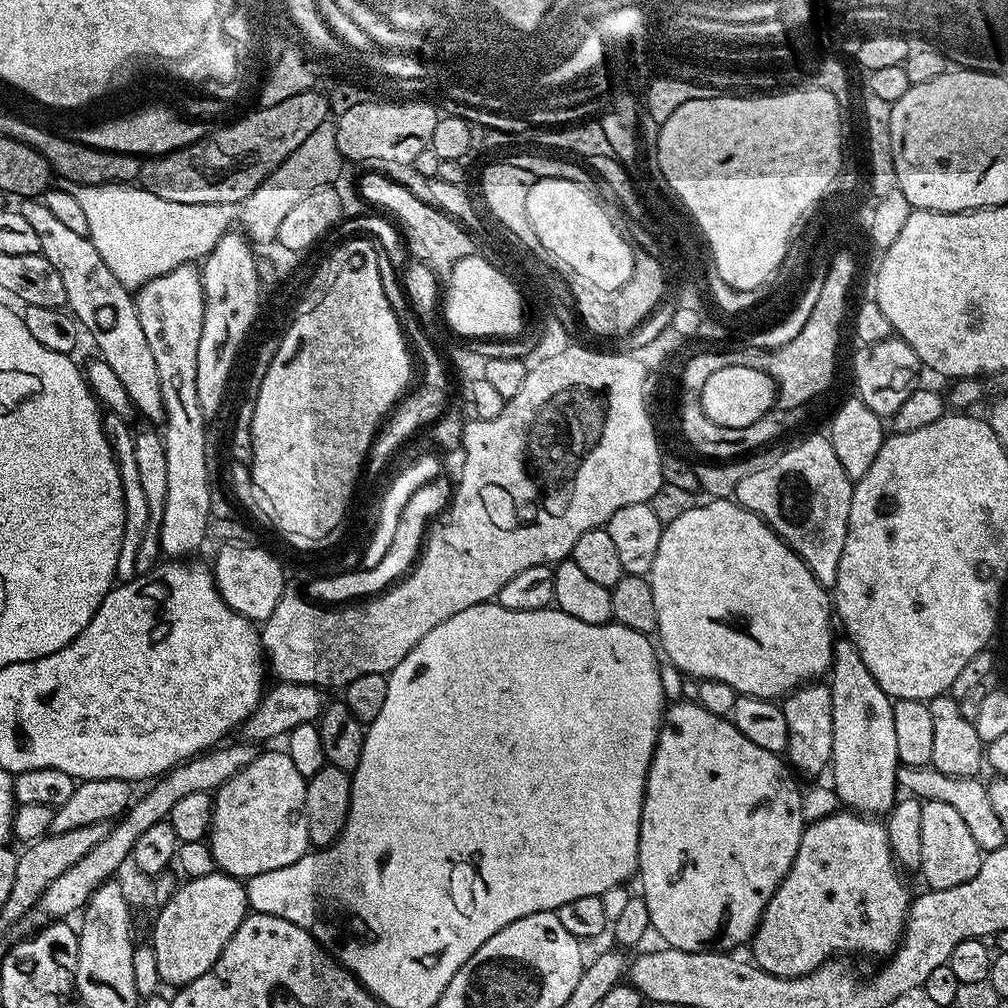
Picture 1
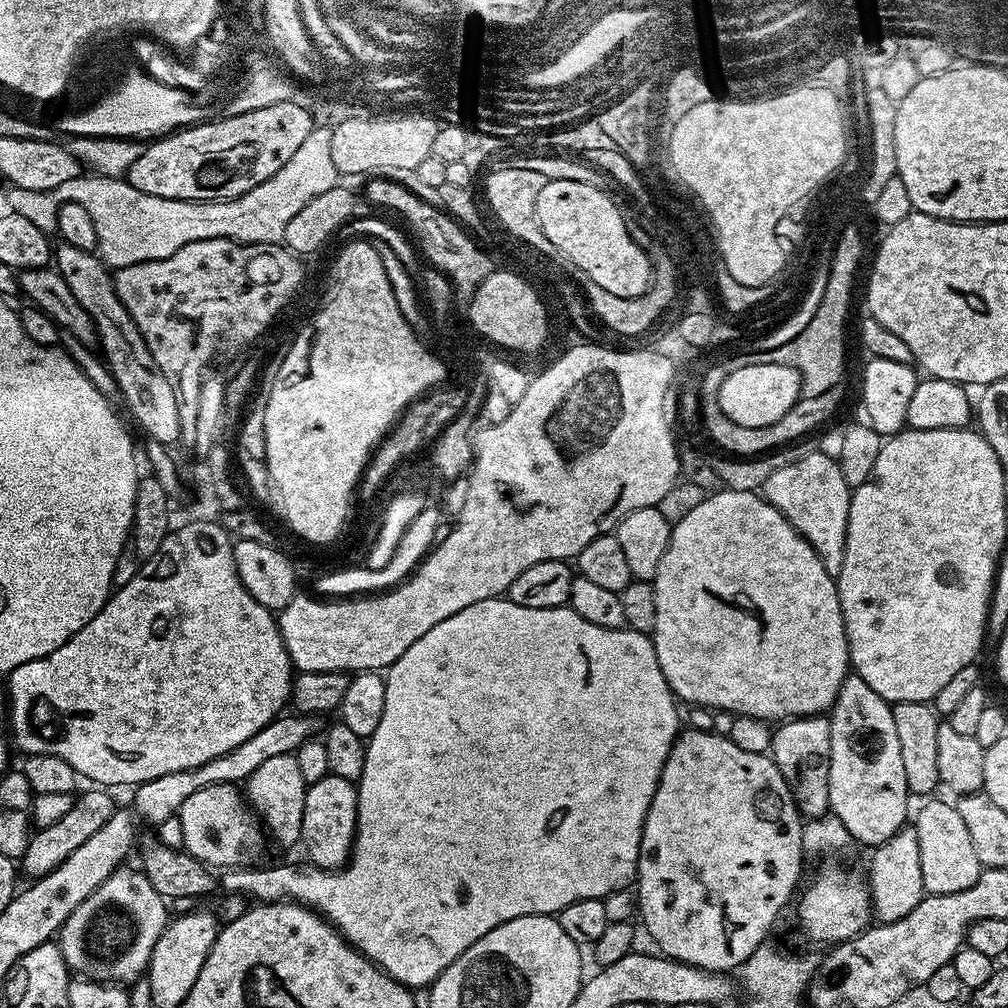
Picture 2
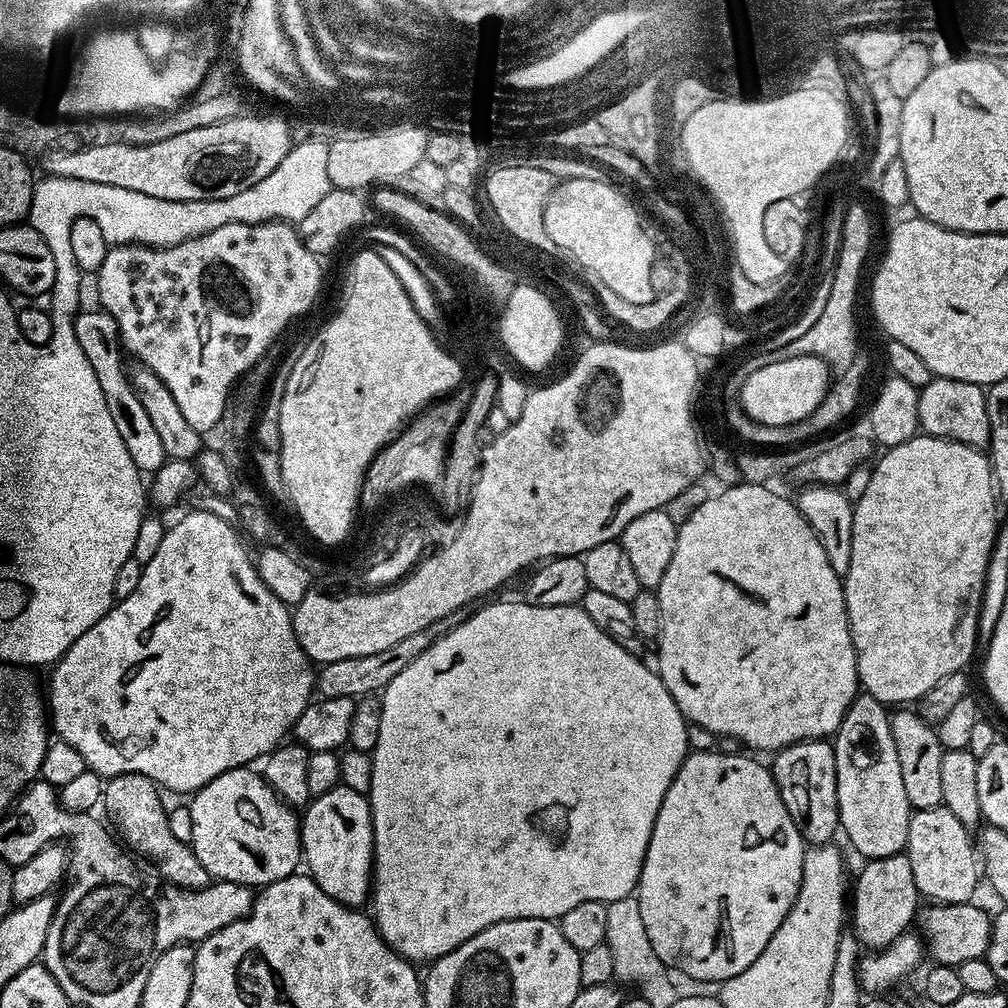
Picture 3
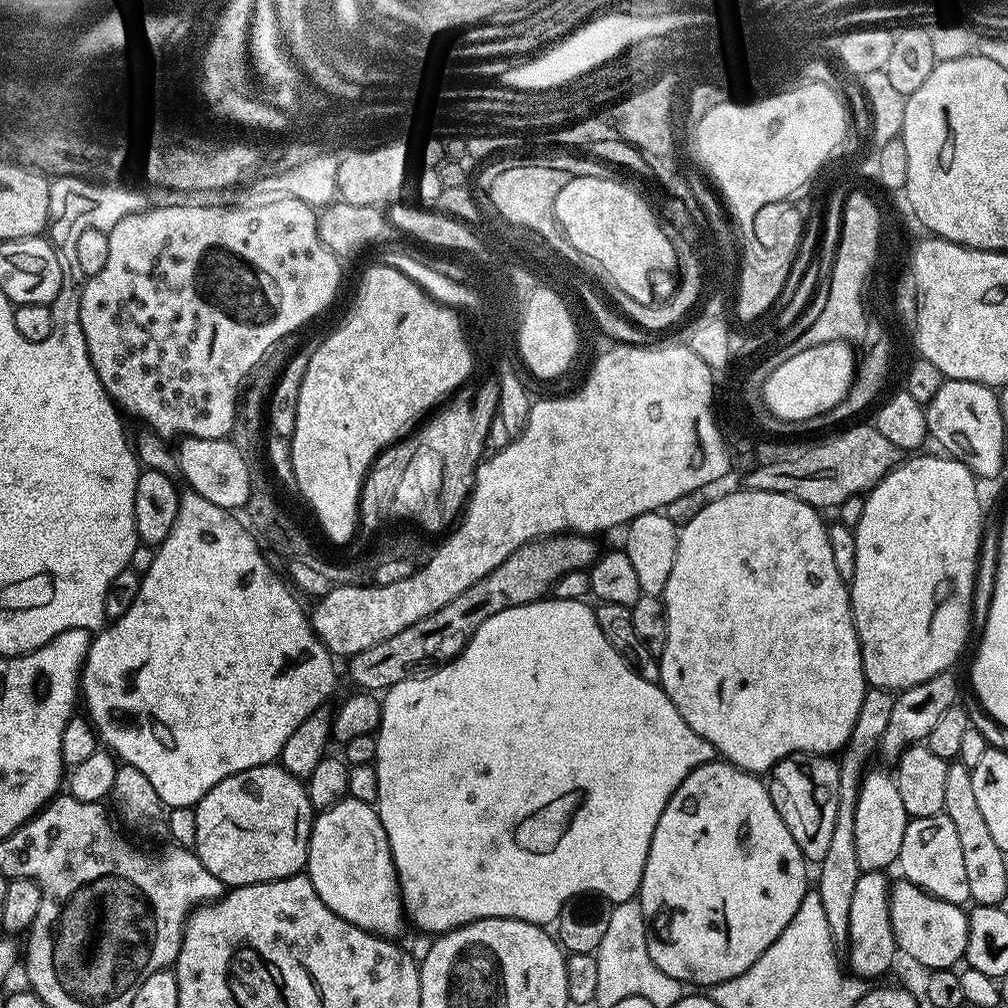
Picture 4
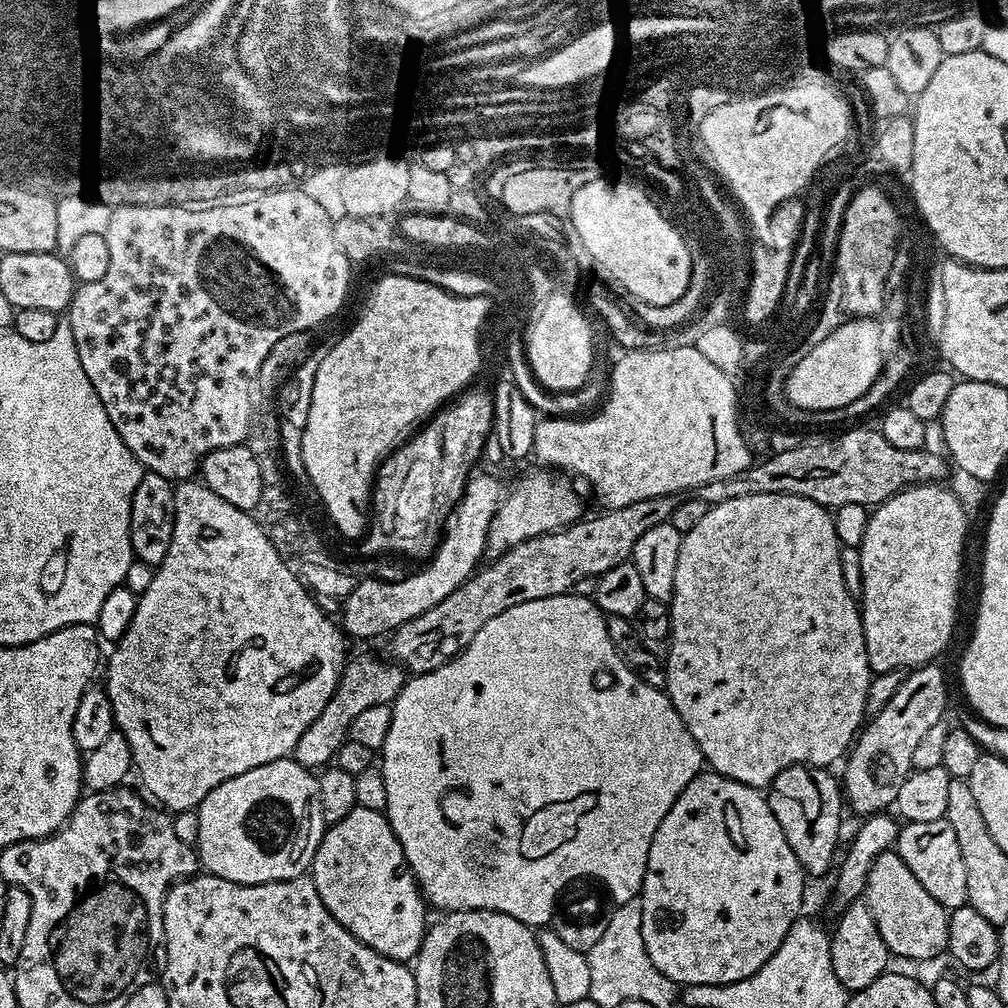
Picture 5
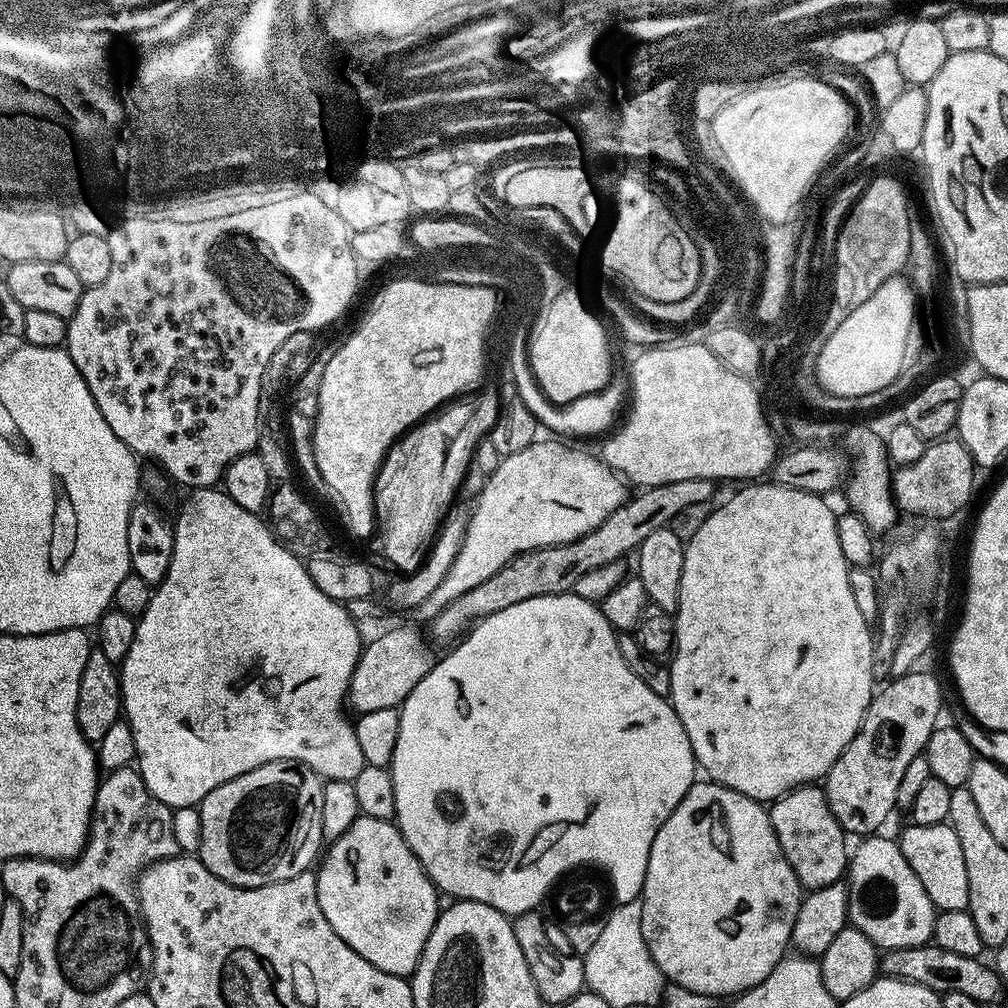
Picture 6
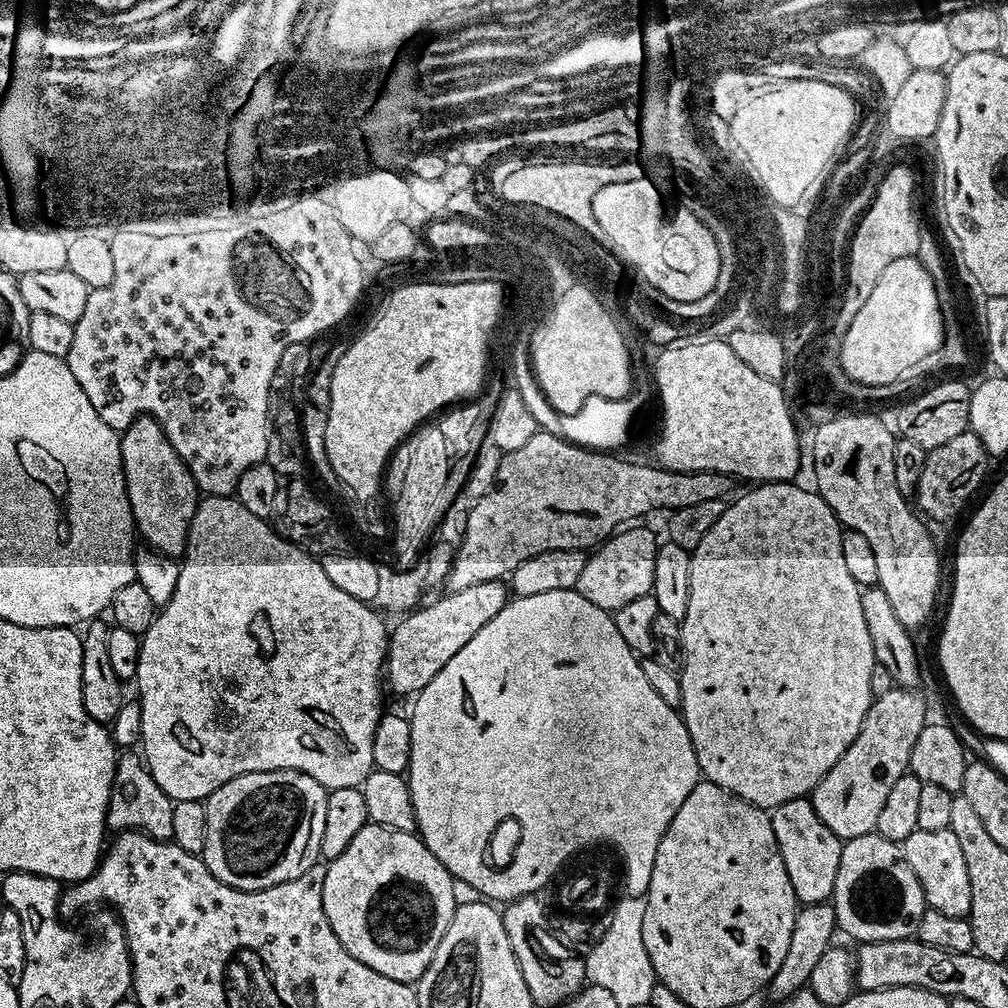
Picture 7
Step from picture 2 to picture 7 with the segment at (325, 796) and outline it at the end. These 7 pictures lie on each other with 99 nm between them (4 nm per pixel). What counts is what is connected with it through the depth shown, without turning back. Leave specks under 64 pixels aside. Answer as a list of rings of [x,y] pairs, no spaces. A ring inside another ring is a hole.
[[[369,822],[362,830],[358,830],[358,835],[350,841],[350,846],[346,846],[346,850],[342,850],[342,854],[338,854],[338,858],[334,858],[327,865],[326,882],[322,886],[322,906],[326,910],[326,918],[334,934],[338,934],[338,942],[342,942],[342,946],[346,946],[346,950],[354,954],[358,962],[370,966],[370,970],[378,970],[378,974],[386,974],[386,978],[394,978],[394,982],[415,985],[426,970],[426,966],[430,966],[430,958],[434,958],[434,950],[438,950],[438,942],[442,942],[442,934],[446,934],[446,926],[450,926],[450,918],[454,918],[458,907],[455,887],[457,888],[457,885],[446,870],[446,866],[442,866],[442,862],[438,862],[438,858],[430,854],[430,850],[422,843],[416,832],[403,832]]]

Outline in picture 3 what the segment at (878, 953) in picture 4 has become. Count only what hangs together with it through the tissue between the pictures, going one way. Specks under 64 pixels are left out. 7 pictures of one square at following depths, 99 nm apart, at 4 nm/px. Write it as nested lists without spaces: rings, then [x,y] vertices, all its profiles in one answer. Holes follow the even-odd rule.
[[[907,855],[868,860],[865,865],[856,876],[860,888],[850,892],[850,924],[853,924],[856,939],[865,949],[879,950],[890,946],[890,942],[913,927],[918,914],[916,903],[921,903],[922,897],[916,889],[914,870],[910,870]]]

